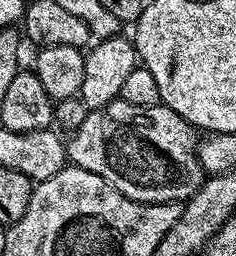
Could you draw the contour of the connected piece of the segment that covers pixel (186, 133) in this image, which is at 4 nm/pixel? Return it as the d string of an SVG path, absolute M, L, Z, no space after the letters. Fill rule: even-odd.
M118 97L97 111L90 111L78 127L72 128L67 139L67 159L72 166L82 167L107 181L119 193L140 203L181 203L196 193L205 182L206 172L197 160L198 132L183 121L170 107L140 107Z

